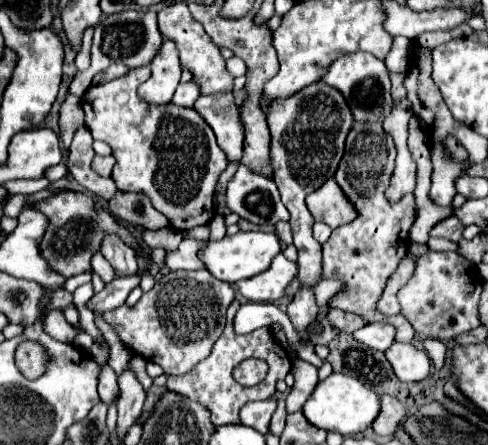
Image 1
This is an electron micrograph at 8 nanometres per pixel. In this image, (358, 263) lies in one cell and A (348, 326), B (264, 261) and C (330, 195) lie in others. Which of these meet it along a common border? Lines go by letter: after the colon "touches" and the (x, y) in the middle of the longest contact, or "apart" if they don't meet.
A: touches (350, 312)
B: apart
C: touches (350, 200)

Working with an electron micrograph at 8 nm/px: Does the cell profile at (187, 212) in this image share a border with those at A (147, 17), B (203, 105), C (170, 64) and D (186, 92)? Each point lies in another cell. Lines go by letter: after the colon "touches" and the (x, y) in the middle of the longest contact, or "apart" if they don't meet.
A: touches (140, 65)
B: touches (213, 133)
C: touches (142, 96)
D: touches (181, 105)

